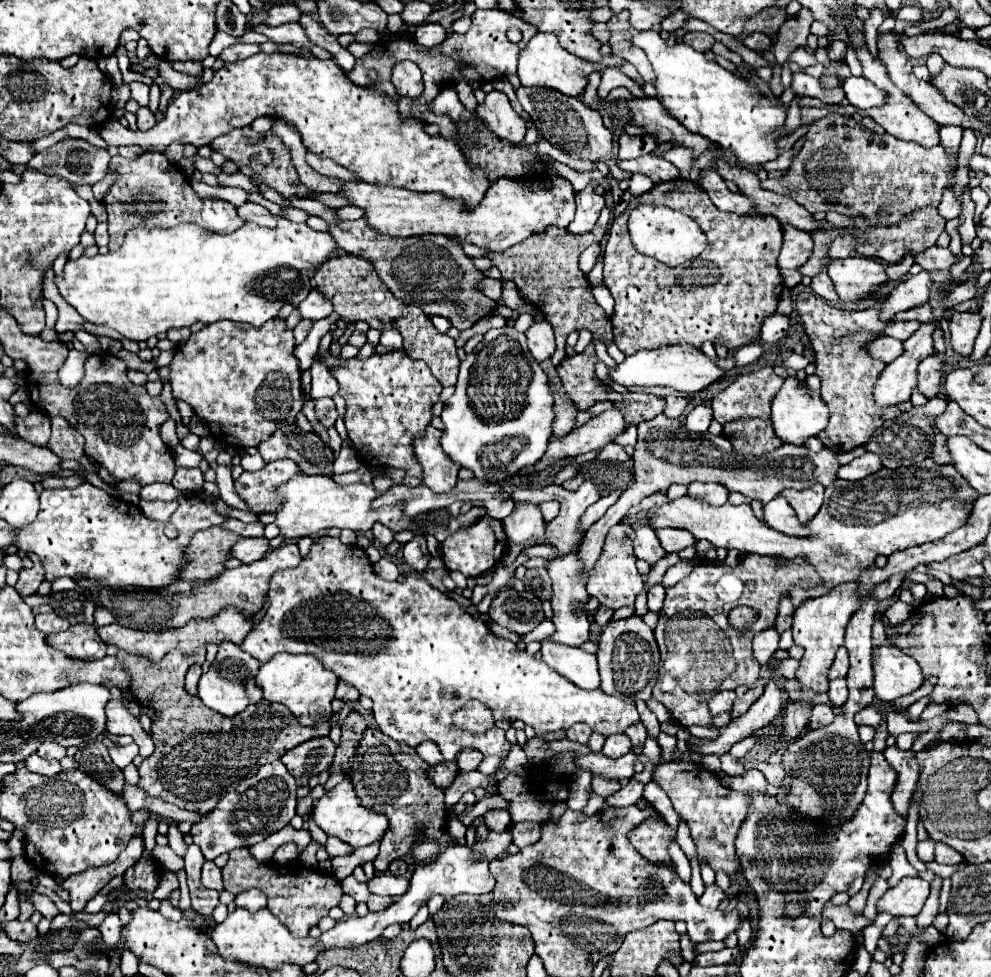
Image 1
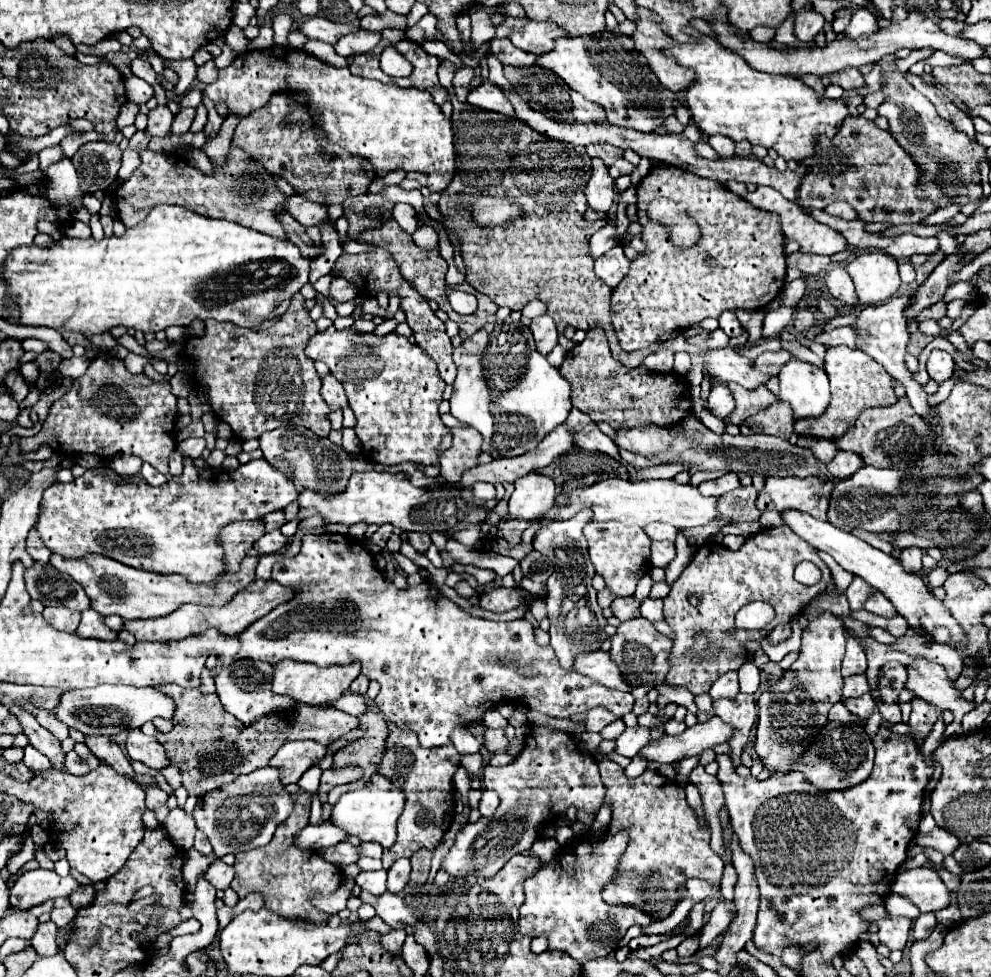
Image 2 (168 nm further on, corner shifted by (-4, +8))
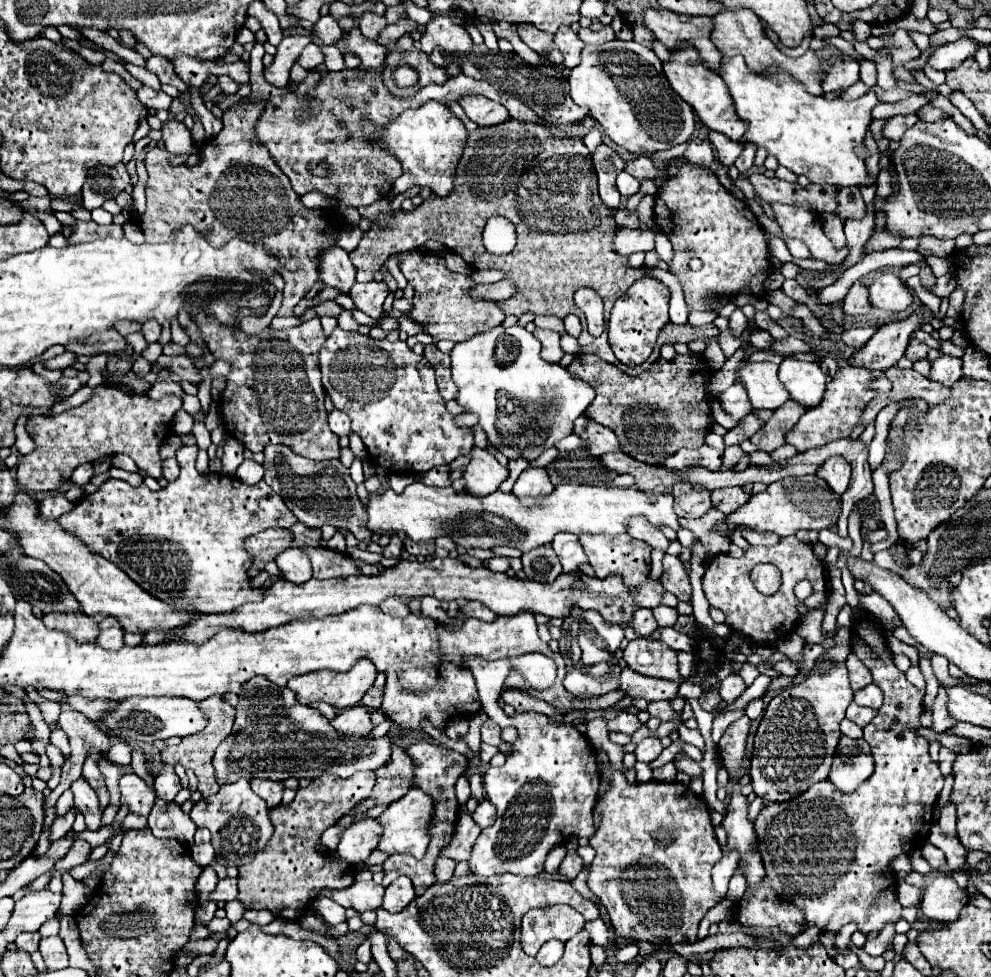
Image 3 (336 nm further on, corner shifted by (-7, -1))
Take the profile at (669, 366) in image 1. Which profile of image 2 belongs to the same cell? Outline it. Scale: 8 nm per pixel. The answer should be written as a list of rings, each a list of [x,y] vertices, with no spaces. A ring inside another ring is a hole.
[[[732,344],[724,348],[710,348],[700,352],[702,368],[716,384],[736,382],[748,390],[766,384],[770,376],[778,374],[780,368],[790,360],[786,350],[764,352],[756,360],[748,360],[736,352]]]

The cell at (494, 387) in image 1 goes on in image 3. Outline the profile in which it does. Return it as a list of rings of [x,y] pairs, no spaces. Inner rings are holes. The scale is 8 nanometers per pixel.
[[[493,327],[485,333],[473,335],[461,341],[451,351],[451,371],[453,381],[459,387],[457,403],[467,409],[467,413],[479,415],[479,425],[485,429],[487,439],[495,445],[507,459],[537,459],[545,449],[563,437],[571,435],[575,419],[585,413],[585,409],[595,399],[595,389],[591,383],[573,377],[565,367],[557,363],[547,363],[539,357],[541,343],[523,327]]]

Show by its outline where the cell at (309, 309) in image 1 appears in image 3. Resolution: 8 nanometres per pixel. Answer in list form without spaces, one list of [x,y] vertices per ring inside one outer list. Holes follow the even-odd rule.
[[[377,281],[355,283],[355,287],[351,289],[351,299],[355,301],[357,309],[361,309],[373,319],[379,319],[383,313],[383,301],[387,293],[389,289],[385,283],[377,283]]]

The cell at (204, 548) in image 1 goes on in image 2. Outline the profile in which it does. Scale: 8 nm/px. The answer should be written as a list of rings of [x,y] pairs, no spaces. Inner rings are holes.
[[[238,520],[226,524],[218,534],[218,542],[224,548],[224,572],[238,572],[240,560],[246,556],[248,548],[264,534],[264,524],[260,520]]]

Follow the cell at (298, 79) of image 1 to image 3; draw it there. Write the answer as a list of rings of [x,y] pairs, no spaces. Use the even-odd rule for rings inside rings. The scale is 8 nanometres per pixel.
[[[427,101],[425,107],[405,111],[395,119],[387,129],[379,131],[375,143],[391,151],[403,165],[403,175],[395,181],[393,191],[397,194],[405,193],[409,187],[429,187],[435,195],[443,197],[449,195],[455,183],[455,171],[463,155],[463,147],[467,143],[467,129],[465,125],[451,113],[451,109],[439,101]]]

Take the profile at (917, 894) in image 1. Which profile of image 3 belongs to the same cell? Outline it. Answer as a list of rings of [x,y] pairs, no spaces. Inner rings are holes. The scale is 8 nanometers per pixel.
[[[941,875],[927,885],[919,907],[929,921],[953,923],[965,903],[969,903],[969,891],[961,889],[953,877]]]

